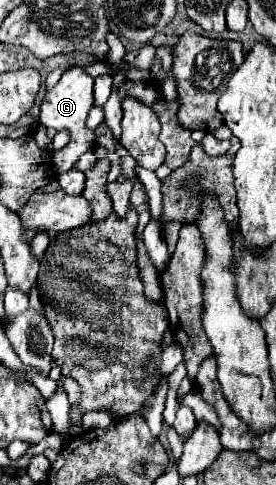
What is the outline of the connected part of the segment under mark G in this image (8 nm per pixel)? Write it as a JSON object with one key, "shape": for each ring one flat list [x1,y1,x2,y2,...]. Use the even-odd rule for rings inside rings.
{"shape":[[70,68,62,74,60,82,46,94,42,106,40,106,40,124,54,130,66,130,70,134,70,142,66,146,66,152,52,154,52,168,56,174,62,174,66,170,72,170,76,160,88,152,94,146,94,132,86,126,86,118,90,108,94,106,94,78,84,68]]}

